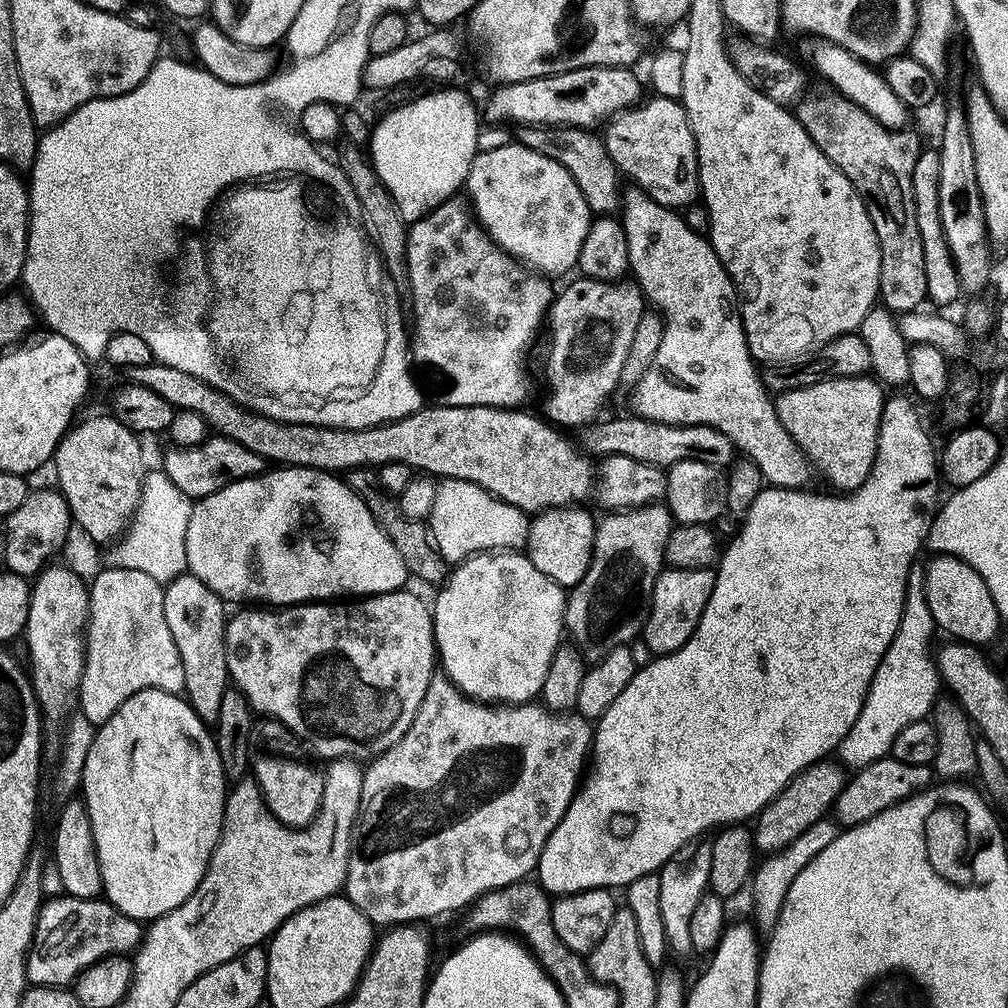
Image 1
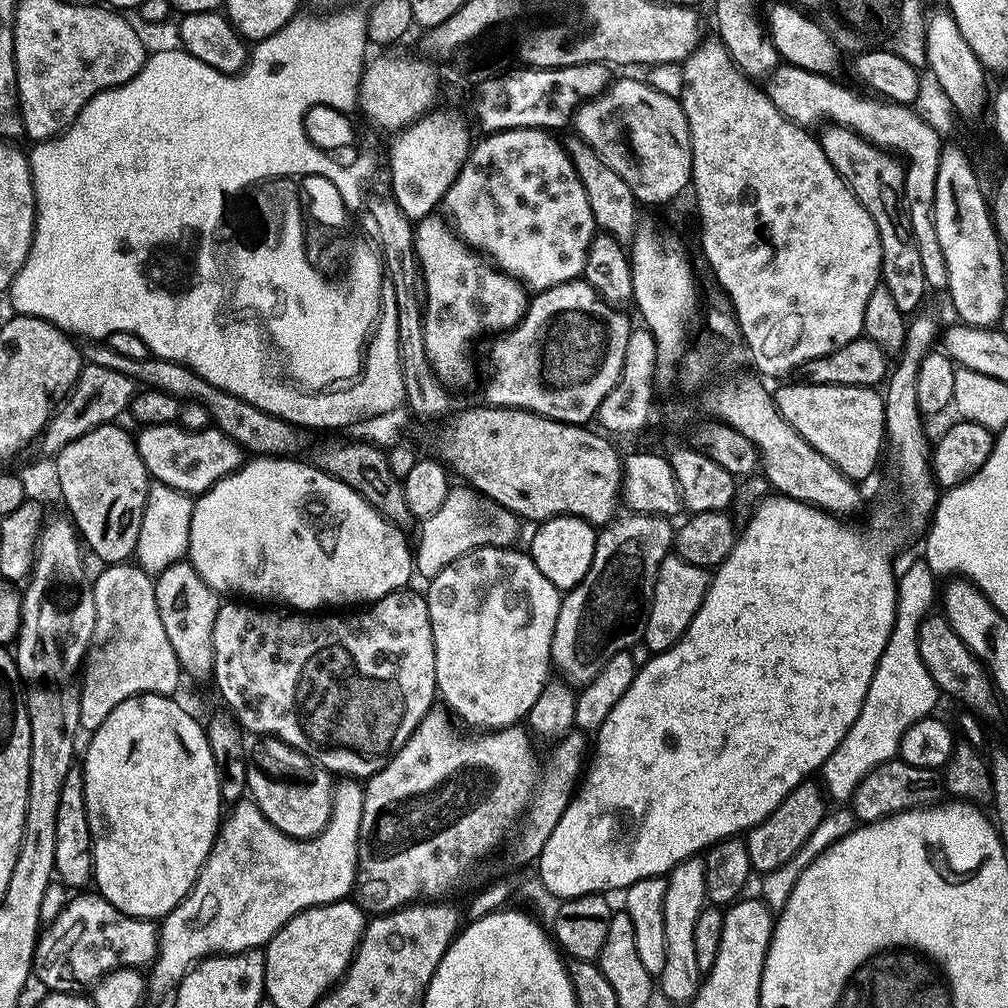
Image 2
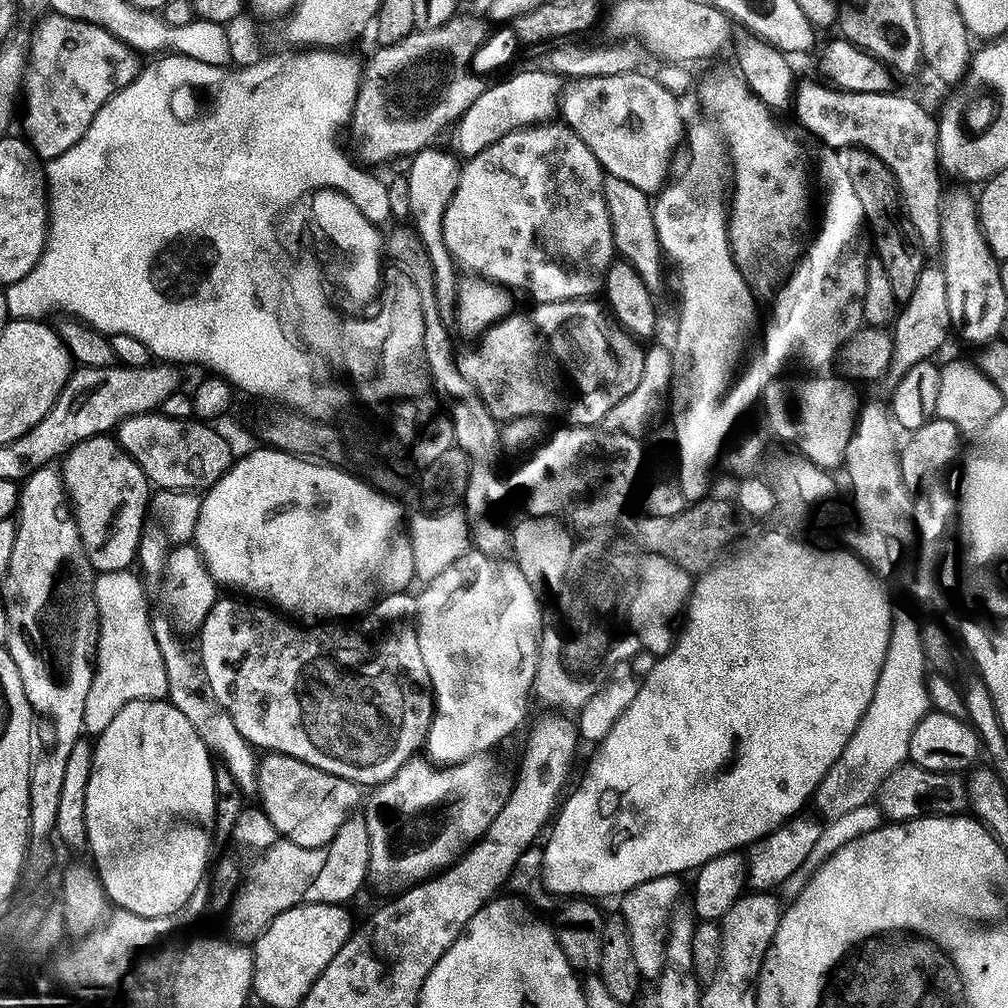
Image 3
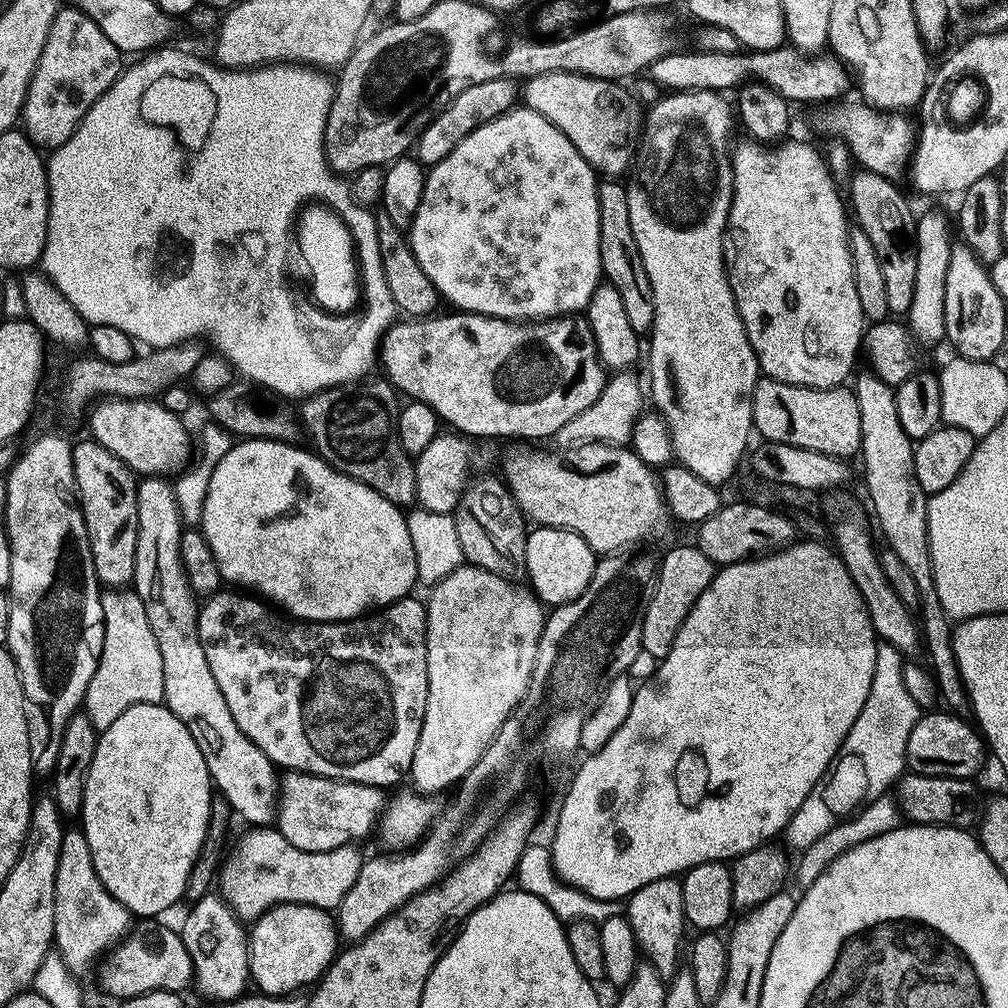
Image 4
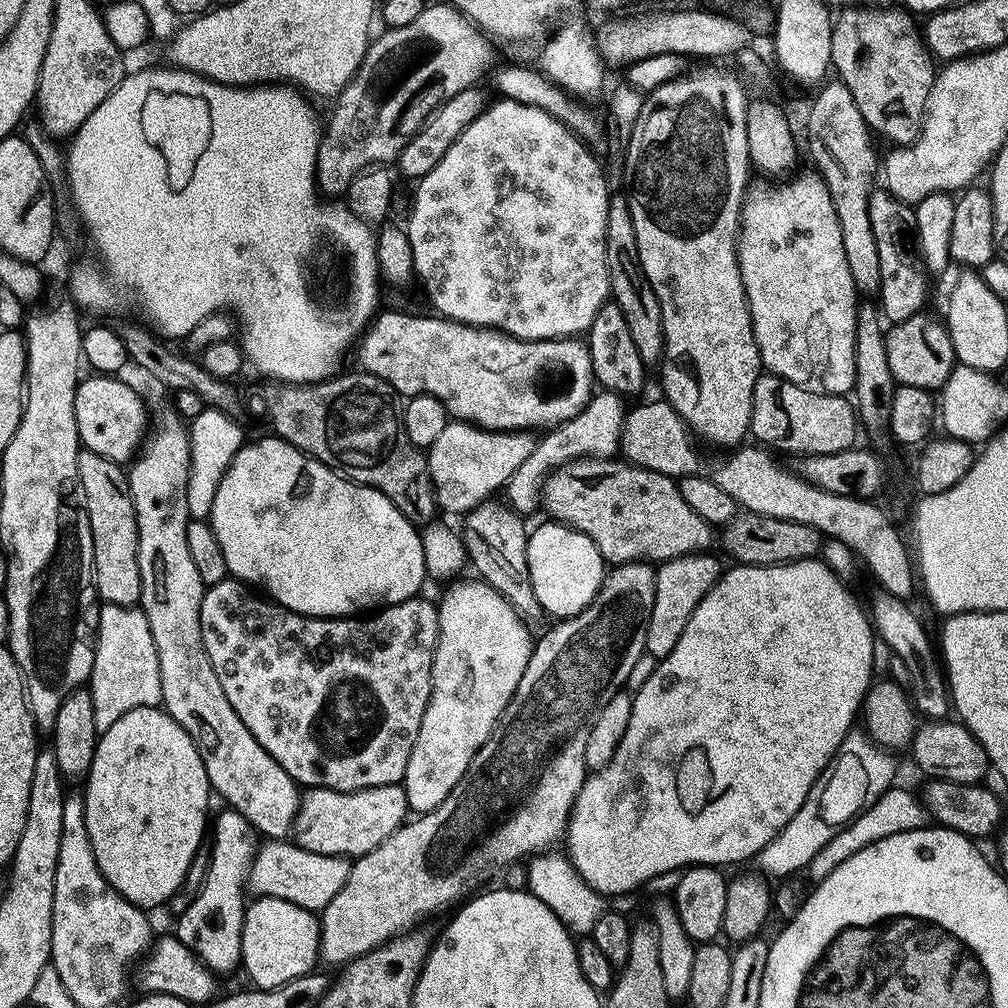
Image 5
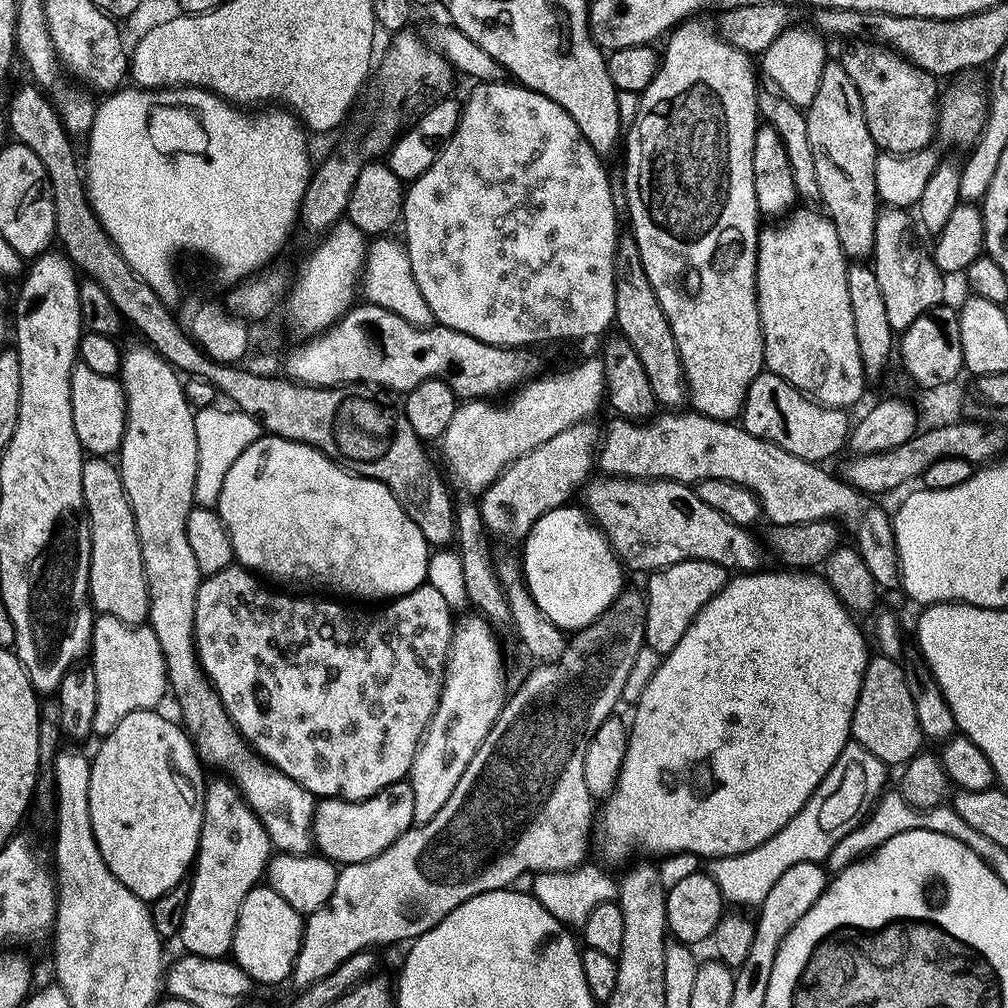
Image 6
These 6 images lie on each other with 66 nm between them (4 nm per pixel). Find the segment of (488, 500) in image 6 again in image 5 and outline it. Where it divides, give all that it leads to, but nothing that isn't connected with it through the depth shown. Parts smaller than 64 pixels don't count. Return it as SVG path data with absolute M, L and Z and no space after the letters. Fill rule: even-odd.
M600 390L588 401L587 406L574 418L564 420L545 431L539 437L526 462L514 470L514 474L508 479L506 493L507 503L513 511L519 514L527 514L542 504L542 481L549 472L556 471L573 460L587 458L589 456L615 457L620 451L620 431L624 425L626 404L615 392ZM544 436L544 437L543 437Z

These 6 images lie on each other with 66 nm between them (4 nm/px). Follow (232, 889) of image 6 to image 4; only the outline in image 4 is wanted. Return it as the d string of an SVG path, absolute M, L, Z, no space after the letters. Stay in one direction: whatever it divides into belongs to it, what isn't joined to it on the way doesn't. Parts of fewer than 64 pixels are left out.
M219 894L202 897L189 907L188 917L178 931L192 959L194 988L208 1000L237 1000L250 984L248 970L249 933L239 916Z

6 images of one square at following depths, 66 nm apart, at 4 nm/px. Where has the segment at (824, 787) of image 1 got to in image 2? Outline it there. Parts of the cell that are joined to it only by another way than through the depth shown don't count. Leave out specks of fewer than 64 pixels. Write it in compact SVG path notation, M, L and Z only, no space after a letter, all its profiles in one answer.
M809 778L794 790L790 790L790 794L786 794L786 798L782 798L780 805L762 823L754 826L746 833L744 845L750 854L752 871L763 874L772 870L778 870L780 866L790 862L790 858L794 858L794 854L798 854L798 850L802 850L802 842L806 842L806 838L810 838L810 834L814 834L818 822L822 822L826 811L826 805L824 805L824 800L826 801L825 789L819 783L816 785L814 781L815 779Z

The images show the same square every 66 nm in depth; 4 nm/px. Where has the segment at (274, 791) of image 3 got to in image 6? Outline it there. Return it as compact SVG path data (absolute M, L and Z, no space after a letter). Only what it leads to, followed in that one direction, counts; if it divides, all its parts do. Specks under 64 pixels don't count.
M407 779L386 786L378 794L365 800L324 798L315 805L312 819L313 845L325 859L337 865L366 862L413 827L414 790Z

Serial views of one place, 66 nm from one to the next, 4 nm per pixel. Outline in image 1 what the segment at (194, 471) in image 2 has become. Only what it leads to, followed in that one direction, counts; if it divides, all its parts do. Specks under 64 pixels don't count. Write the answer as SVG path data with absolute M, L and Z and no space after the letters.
M214 434L194 447L169 447L164 453L162 470L182 493L190 496L192 500L197 500L216 493L227 485L233 484L234 481L258 476L265 471L265 468L264 458L237 441Z

